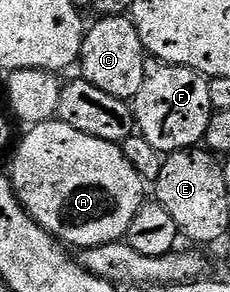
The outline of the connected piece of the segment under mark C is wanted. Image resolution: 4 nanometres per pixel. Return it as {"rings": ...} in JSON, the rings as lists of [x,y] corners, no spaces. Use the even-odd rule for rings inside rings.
{"rings":[[[130,16],[103,17],[95,26],[86,30],[83,39],[82,80],[93,83],[93,87],[101,87],[101,91],[109,91],[109,95],[117,95],[123,101],[130,102],[141,91],[141,83],[145,79],[148,58],[141,43],[141,35],[132,23]]]}

